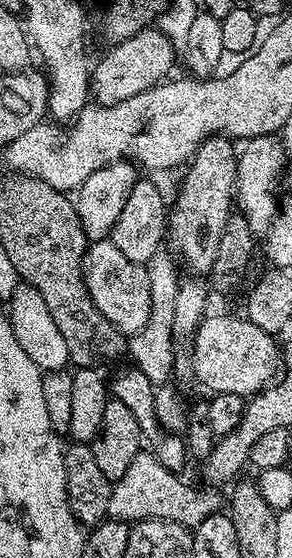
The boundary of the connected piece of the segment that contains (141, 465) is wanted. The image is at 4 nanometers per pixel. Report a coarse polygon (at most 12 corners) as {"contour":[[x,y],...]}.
{"contour":[[149,451],[110,486],[115,521],[175,521],[193,531],[223,512]]}

